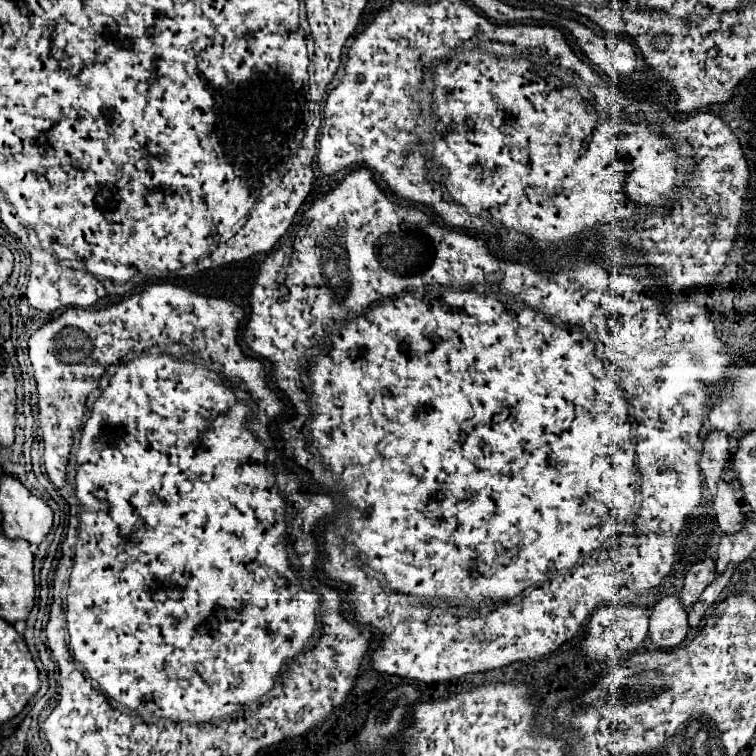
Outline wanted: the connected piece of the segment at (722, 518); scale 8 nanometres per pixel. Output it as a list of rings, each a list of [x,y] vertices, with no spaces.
[[[726,482],[718,484],[714,510],[716,510],[718,526],[724,534],[734,534],[734,532],[742,530],[742,524],[746,522],[746,514],[742,512],[738,498],[734,496],[732,488]]]

